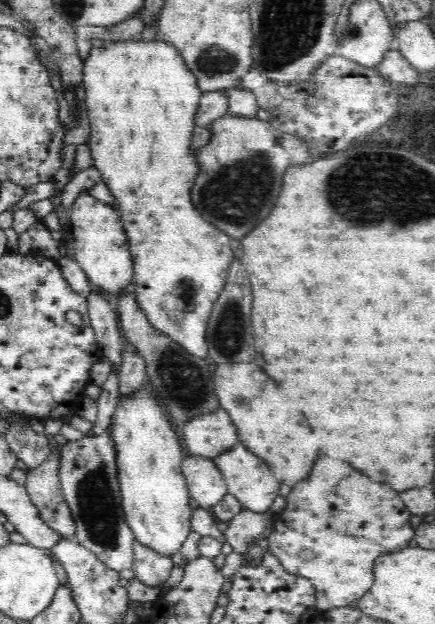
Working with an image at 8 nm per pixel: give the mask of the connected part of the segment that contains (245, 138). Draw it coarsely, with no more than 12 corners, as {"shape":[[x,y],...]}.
{"shape":[[273,122],[206,124],[190,200],[242,238],[312,160]]}

